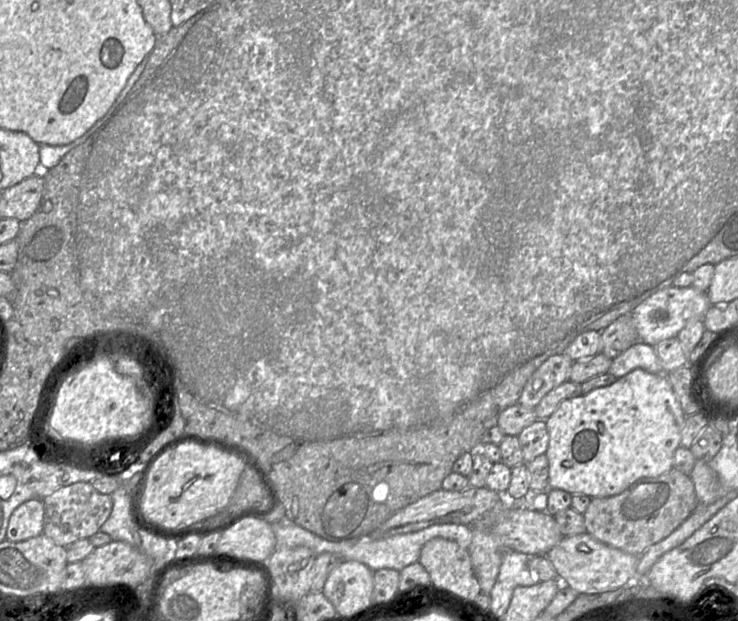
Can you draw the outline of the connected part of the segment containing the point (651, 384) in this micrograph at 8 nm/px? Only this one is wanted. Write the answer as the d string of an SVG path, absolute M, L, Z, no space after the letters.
M641 368L632 370L609 386L599 387L586 394L564 400L546 419L549 444L545 454L549 461L549 489L561 489L570 494L585 494L590 498L602 498L618 495L641 479L655 478L667 473L673 468L675 450L681 445L681 430L686 417L667 375L665 373L650 373Z

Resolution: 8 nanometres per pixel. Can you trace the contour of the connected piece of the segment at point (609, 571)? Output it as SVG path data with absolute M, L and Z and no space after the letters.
M587 532L563 537L546 556L554 566L560 581L579 594L596 594L626 587L636 579L639 563L639 556L610 547Z

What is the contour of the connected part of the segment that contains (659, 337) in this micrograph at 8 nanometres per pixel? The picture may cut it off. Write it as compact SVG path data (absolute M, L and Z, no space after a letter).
M672 286L653 293L635 307L631 314L635 321L639 341L656 346L665 339L677 337L689 319L703 319L710 306L706 292L701 292L693 286Z

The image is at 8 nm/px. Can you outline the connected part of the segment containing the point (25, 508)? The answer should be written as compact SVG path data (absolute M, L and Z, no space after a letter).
M30 499L19 505L11 514L6 531L6 540L20 542L43 533L43 499Z

